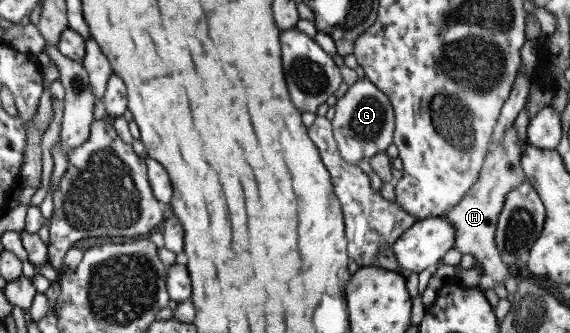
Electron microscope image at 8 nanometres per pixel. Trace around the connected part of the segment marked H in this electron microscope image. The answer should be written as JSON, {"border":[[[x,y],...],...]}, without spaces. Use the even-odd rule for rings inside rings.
{"border":[[[507,128],[505,136],[498,145],[490,147],[484,156],[477,181],[451,210],[441,214],[455,228],[455,242],[453,248],[461,254],[471,254],[484,270],[484,274],[491,278],[494,284],[505,286],[509,278],[508,264],[499,258],[494,245],[494,230],[496,220],[501,212],[503,200],[509,191],[526,180],[520,167],[519,138],[515,128]]]}

